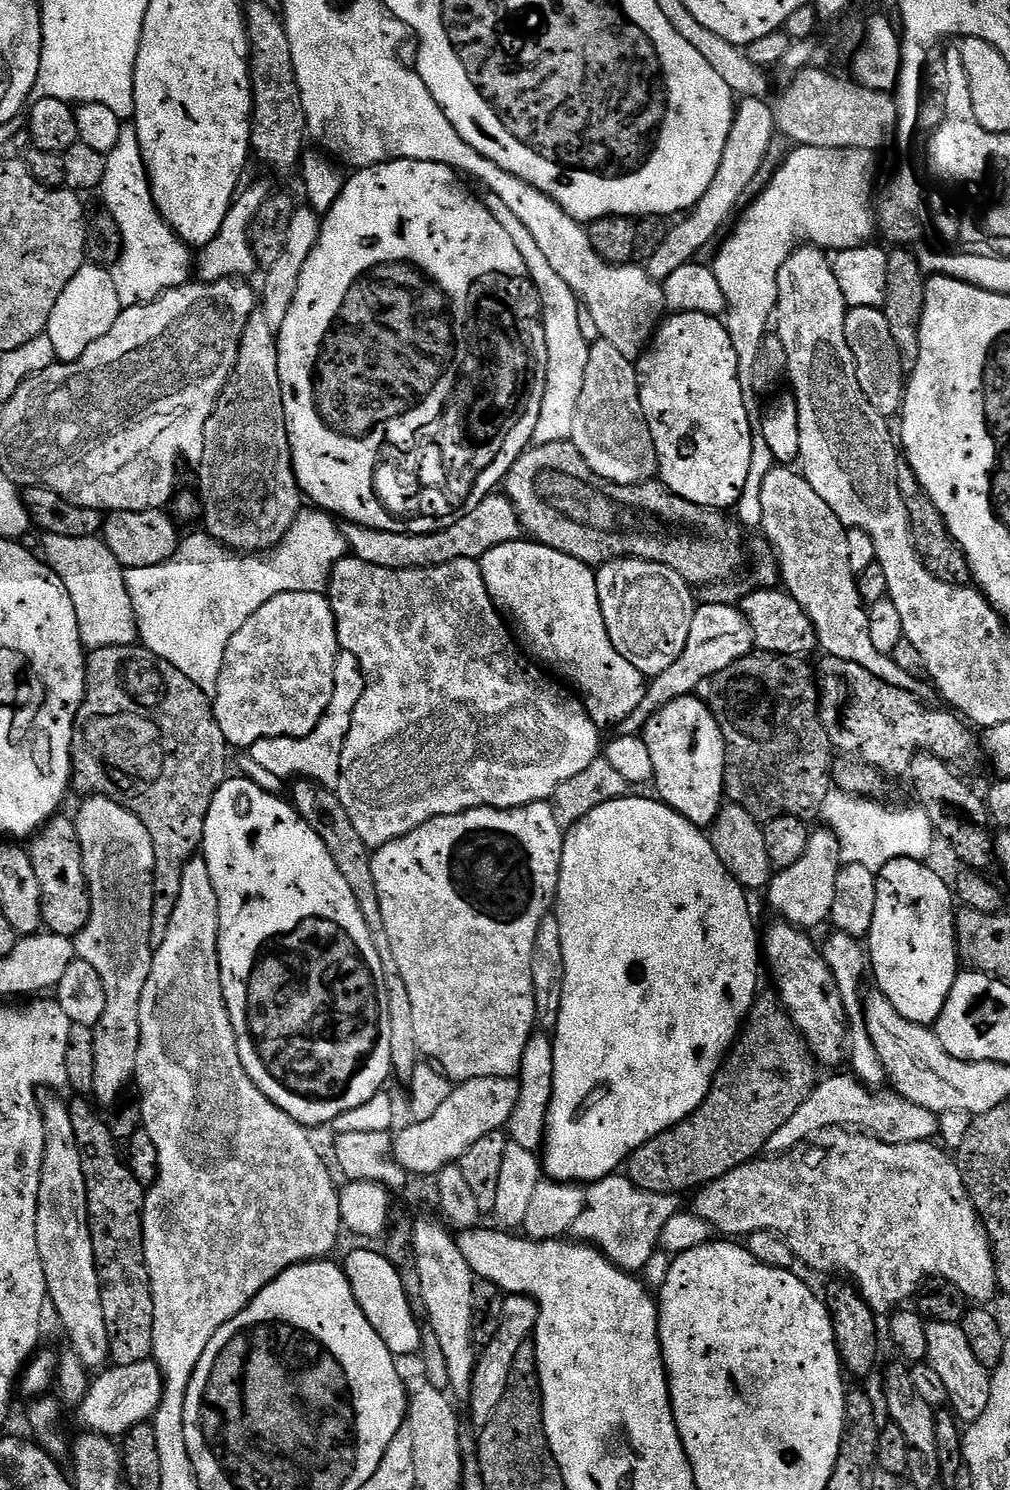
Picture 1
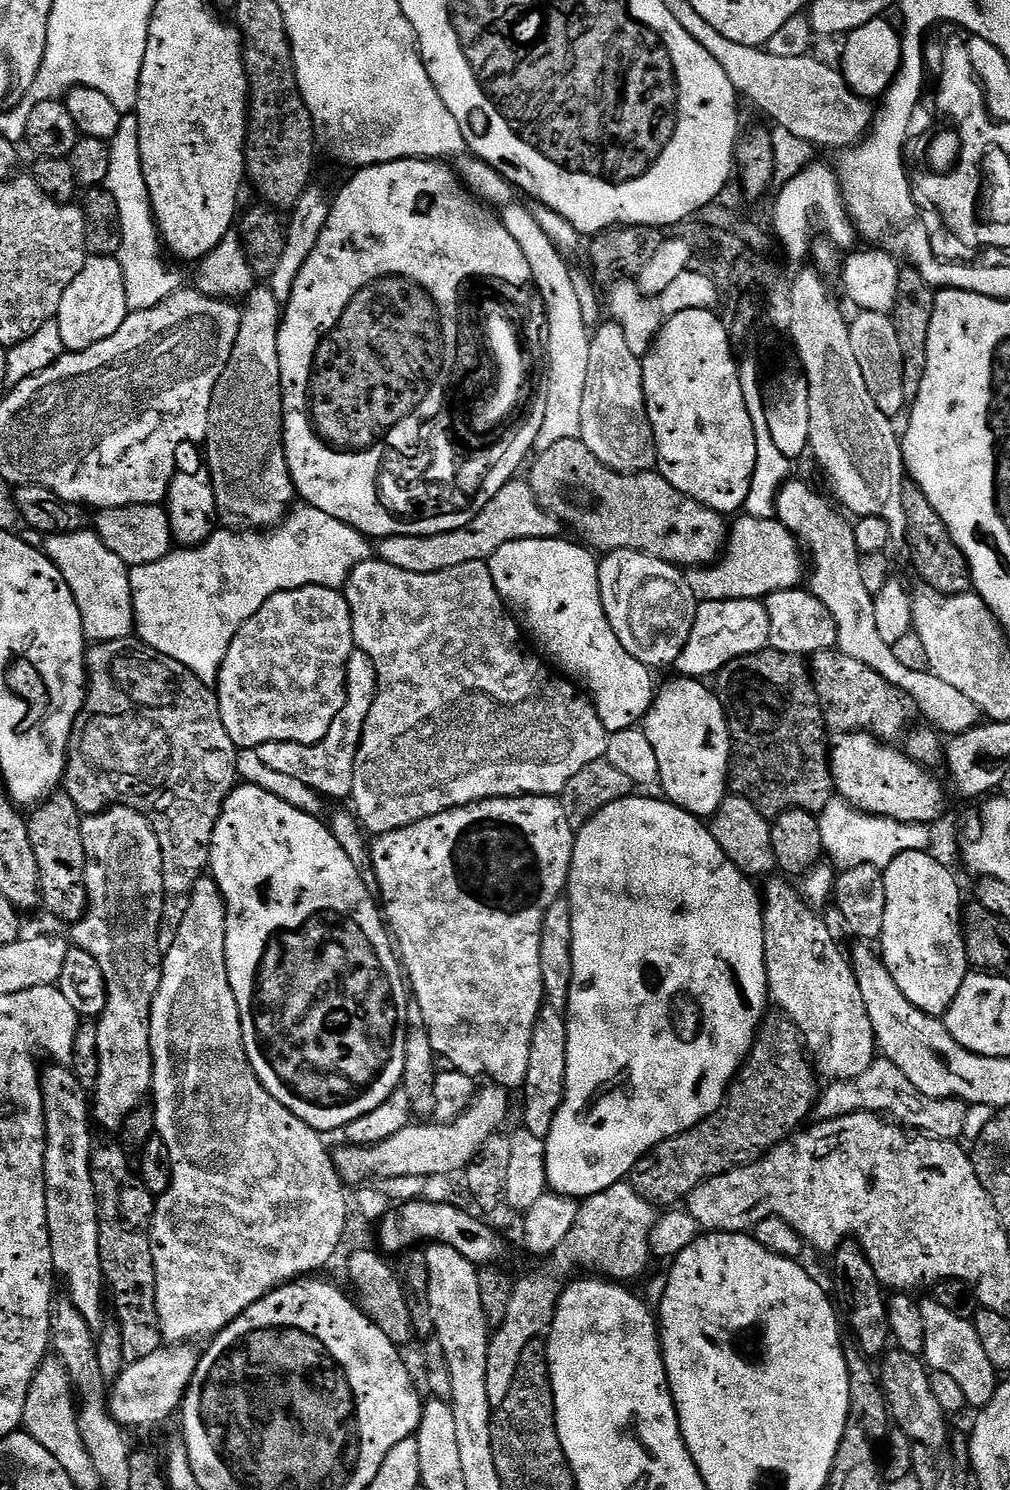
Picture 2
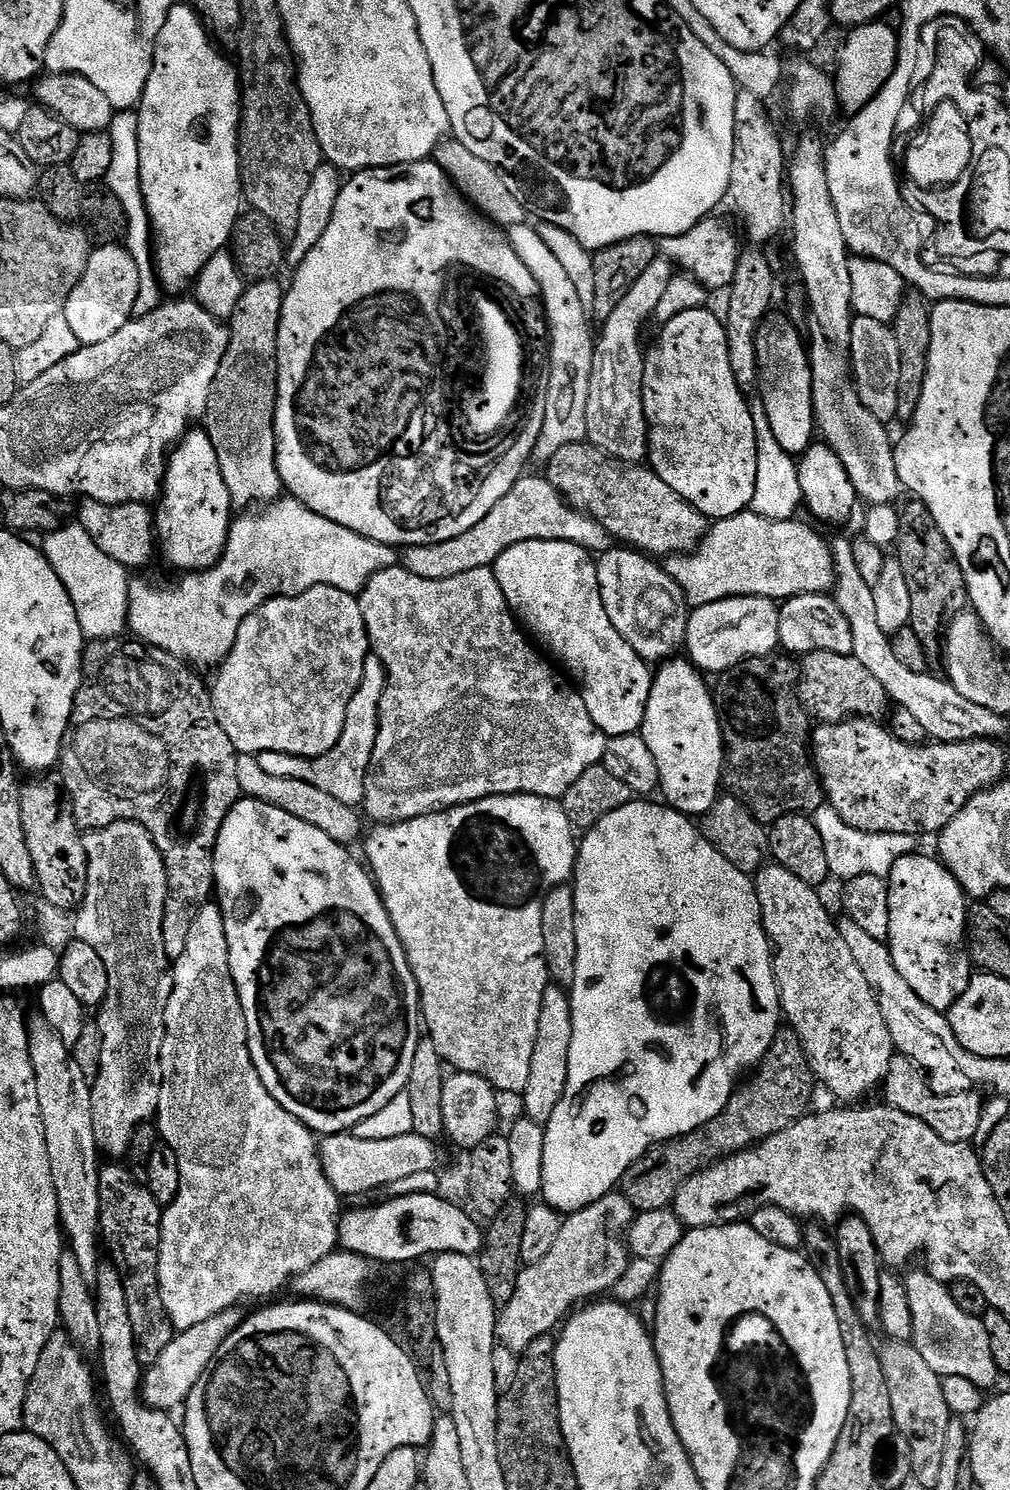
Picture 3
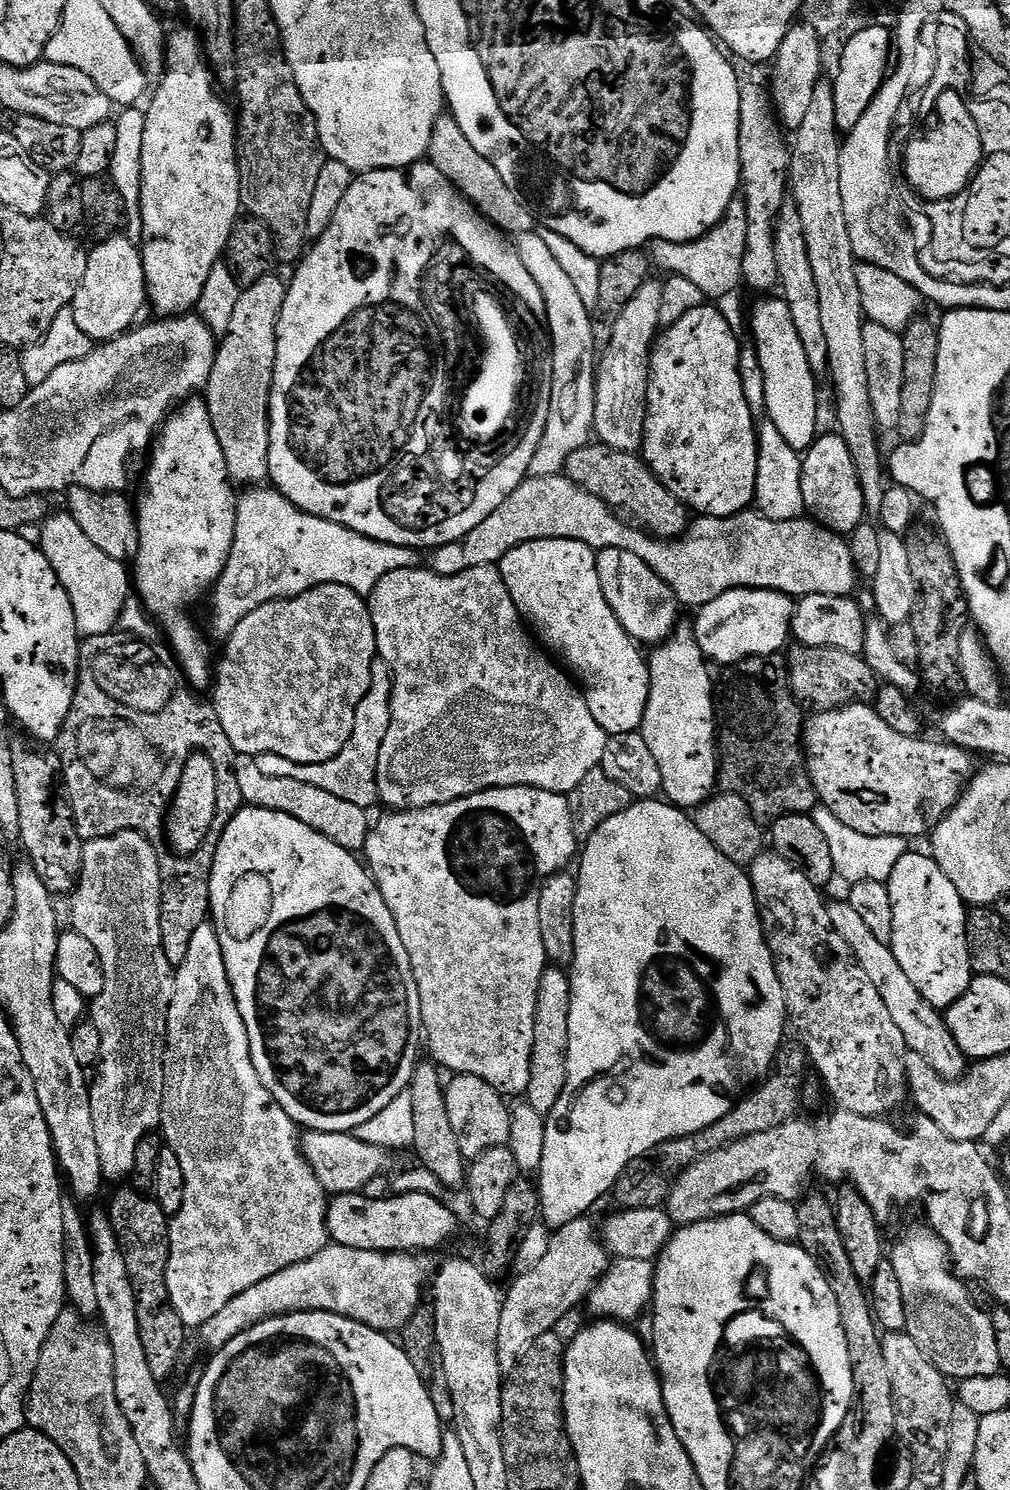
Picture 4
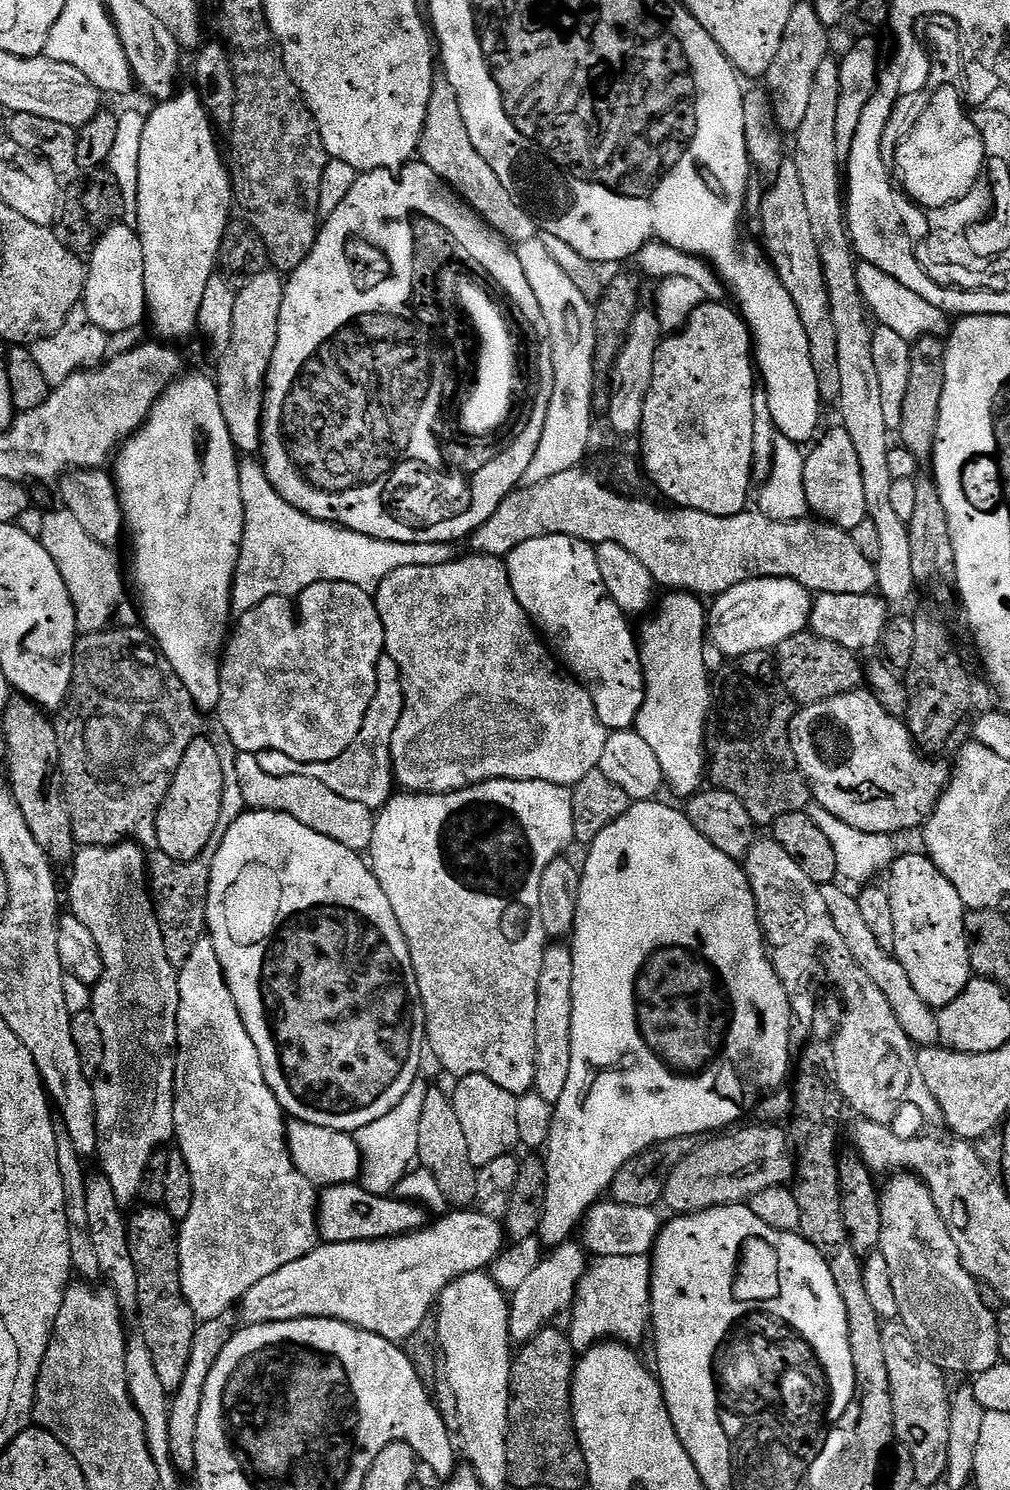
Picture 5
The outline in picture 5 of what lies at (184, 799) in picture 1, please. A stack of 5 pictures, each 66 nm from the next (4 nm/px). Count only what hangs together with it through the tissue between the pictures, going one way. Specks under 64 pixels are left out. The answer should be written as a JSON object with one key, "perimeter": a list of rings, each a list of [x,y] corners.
{"perimeter":[[[112,626],[102,632],[90,632],[81,635],[76,641],[76,649],[72,652],[72,689],[68,692],[64,707],[59,709],[57,716],[60,717],[55,717],[54,720],[60,751],[60,778],[77,845],[110,848],[113,844],[132,841],[145,850],[152,850],[146,856],[152,907],[156,909],[156,921],[162,929],[166,958],[179,966],[186,962],[186,958],[190,958],[194,946],[198,946],[198,942],[205,935],[210,870],[214,866],[214,858],[220,854],[226,830],[230,830],[230,826],[234,826],[234,822],[238,822],[238,818],[246,810],[242,786],[238,786],[238,753],[227,738],[215,741],[224,779],[218,824],[205,849],[193,861],[172,861],[157,847],[156,814],[170,790],[186,748],[193,739],[201,735],[202,716],[182,686],[178,674],[174,674],[170,662],[166,662],[166,658],[143,627],[120,627],[124,628]]]}

